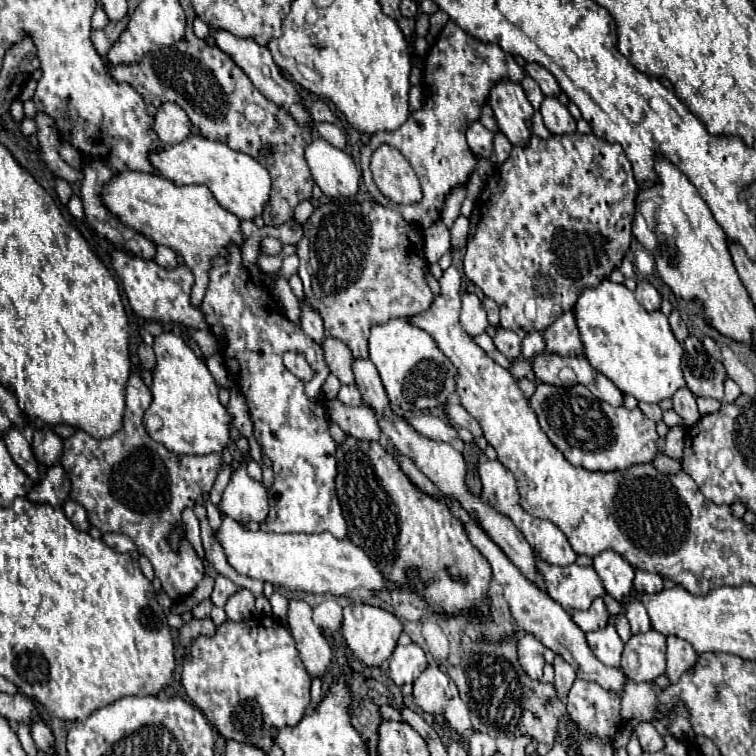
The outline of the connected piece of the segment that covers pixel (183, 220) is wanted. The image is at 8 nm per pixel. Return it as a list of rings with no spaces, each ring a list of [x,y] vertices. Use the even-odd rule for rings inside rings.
[[[124,169],[102,187],[100,199],[104,207],[114,217],[118,217],[120,223],[142,233],[156,245],[166,245],[176,253],[182,253],[184,263],[194,273],[194,287],[190,293],[192,307],[198,307],[206,293],[210,261],[216,255],[226,255],[228,243],[242,245],[240,219],[230,211],[222,209],[204,185],[178,187],[170,179],[164,179],[156,173]]]

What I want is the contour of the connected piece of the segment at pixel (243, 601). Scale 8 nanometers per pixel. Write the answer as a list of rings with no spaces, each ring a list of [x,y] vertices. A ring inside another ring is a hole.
[[[240,589],[234,597],[228,599],[226,603],[226,615],[230,621],[244,621],[254,613],[254,595],[248,589]]]

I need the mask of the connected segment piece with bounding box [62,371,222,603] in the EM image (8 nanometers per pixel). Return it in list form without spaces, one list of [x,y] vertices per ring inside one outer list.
[[[136,371],[126,381],[126,411],[122,429],[112,437],[94,439],[82,429],[64,441],[62,467],[72,481],[72,499],[82,503],[88,511],[90,523],[102,533],[128,535],[138,551],[146,555],[162,583],[162,591],[174,601],[182,601],[204,577],[204,563],[194,551],[184,533],[180,533],[178,549],[172,549],[170,537],[182,525],[182,511],[204,503],[218,471],[222,469],[222,455],[178,455],[156,443],[142,425],[142,415],[150,405],[150,389],[142,383]]]

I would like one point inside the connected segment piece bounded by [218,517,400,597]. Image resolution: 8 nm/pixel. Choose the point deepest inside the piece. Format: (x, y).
(322, 564)

